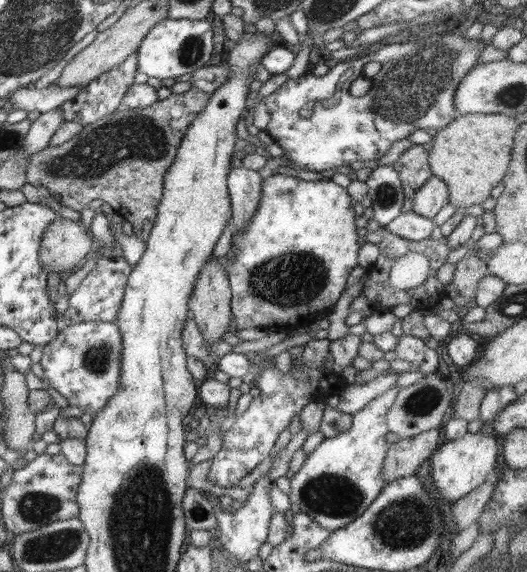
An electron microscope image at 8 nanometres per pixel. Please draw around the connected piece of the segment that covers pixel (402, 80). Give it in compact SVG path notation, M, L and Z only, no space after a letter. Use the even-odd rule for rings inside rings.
M462 24L462 28L452 34L442 32L442 30L430 30L428 34L420 32L418 36L414 36L412 42L386 44L378 48L376 52L363 51L354 58L340 60L325 76L315 76L312 71L311 73L306 71L300 78L289 79L276 92L262 99L268 106L271 116L265 131L272 136L276 144L284 149L284 157L289 167L321 172L334 168L334 166L348 165L355 160L379 160L394 142L408 138L415 130L434 128L439 131L446 128L458 116L456 107L454 107L456 90L467 76L466 74L478 64L478 56L486 48L486 42L480 37L474 39L464 37L464 26L465 24ZM374 60L380 62L382 67L376 76L369 79L371 81L370 91L361 98L352 96L350 86L358 78L365 78L364 66ZM348 68L354 70L354 75L339 91L338 102L332 106L323 104L334 95L340 77ZM308 102L315 102L313 115L310 118L300 117L300 108Z

